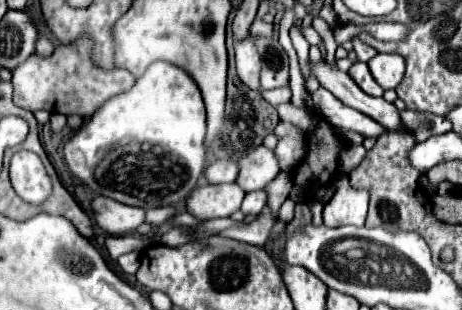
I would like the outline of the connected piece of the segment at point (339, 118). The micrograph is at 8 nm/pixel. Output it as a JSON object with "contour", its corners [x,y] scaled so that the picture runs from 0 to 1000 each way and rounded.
{"contour":[[[690,284],[677,310],[677,335],[682,335],[682,361],[708,387],[716,406],[725,413],[751,413],[751,419],[768,419],[777,432],[794,439],[825,439],[833,426],[833,413],[825,400],[816,400],[812,387],[803,387],[799,374],[747,342],[738,323],[729,323],[712,290]]]}

